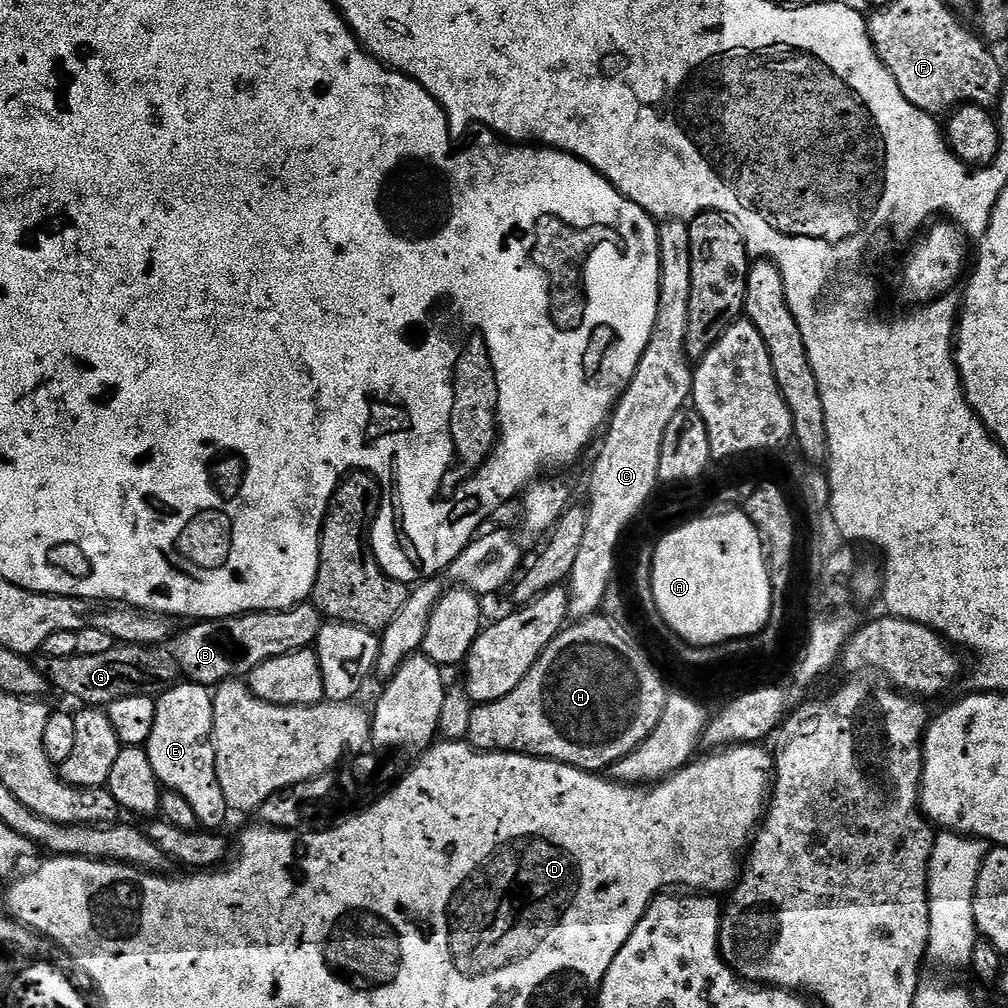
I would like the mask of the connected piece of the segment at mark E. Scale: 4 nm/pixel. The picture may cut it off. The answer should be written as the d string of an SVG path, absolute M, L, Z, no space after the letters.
M180 682L177 688L164 692L155 701L156 713L152 729L142 752L147 767L156 780L160 779L169 792L176 792L196 810L201 817L212 820L226 812L215 783L204 777L204 764L200 761L200 743L205 743L212 723L212 702L207 687L200 684Z

